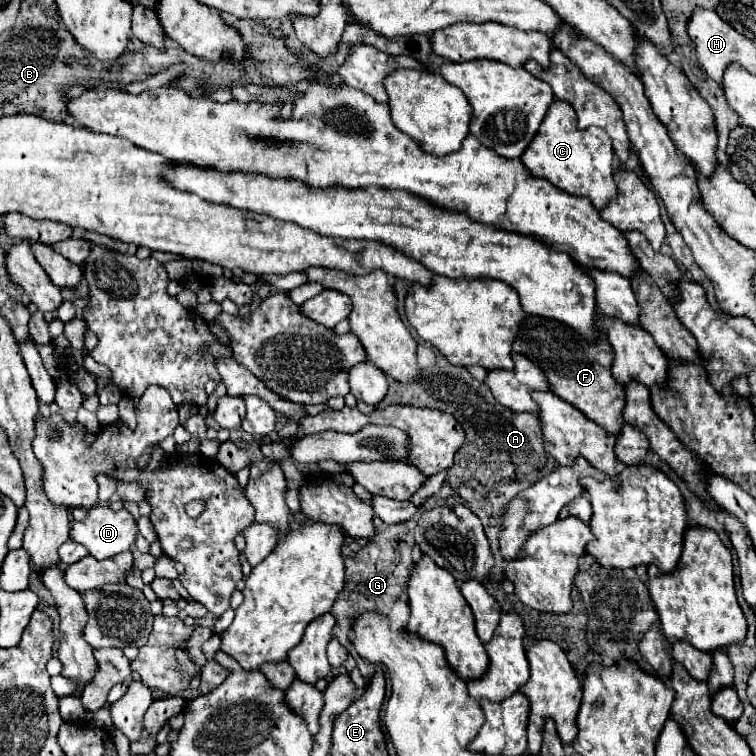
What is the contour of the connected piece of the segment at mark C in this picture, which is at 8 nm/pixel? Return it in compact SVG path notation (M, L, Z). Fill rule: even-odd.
M554 100L550 104L538 134L522 154L522 162L532 174L548 180L572 196L588 198L598 210L602 210L606 202L610 202L610 198L616 194L616 184L612 178L614 150L610 136L602 128L580 130L576 126L574 108L564 100Z

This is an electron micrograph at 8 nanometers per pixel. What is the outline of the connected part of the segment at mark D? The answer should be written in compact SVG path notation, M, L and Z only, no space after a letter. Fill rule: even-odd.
M106 504L92 506L82 522L70 528L70 540L82 544L94 558L104 560L128 550L138 534L138 526L128 510L110 510Z

